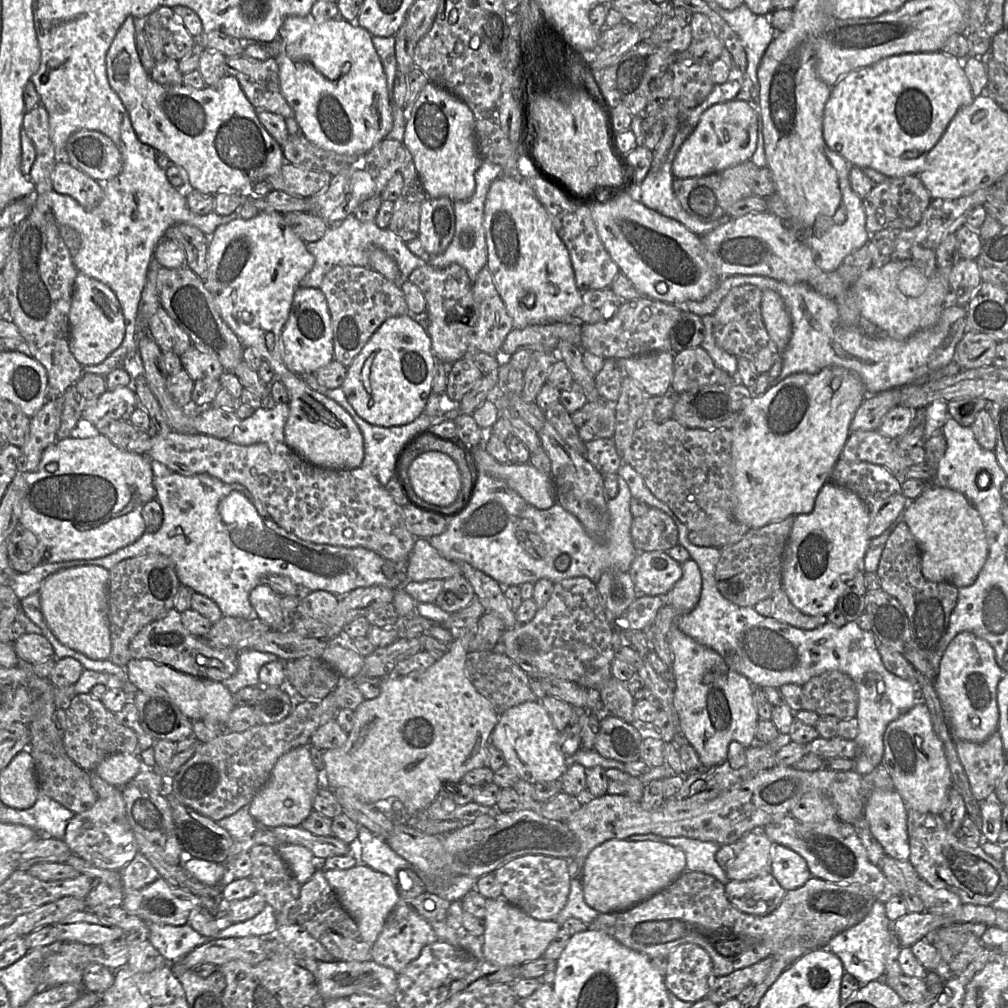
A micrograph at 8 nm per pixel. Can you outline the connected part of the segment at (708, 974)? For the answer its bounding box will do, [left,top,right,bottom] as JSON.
[667,943,715,1002]

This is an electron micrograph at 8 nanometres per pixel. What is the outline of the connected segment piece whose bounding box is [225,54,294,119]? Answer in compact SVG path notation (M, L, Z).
M244 54L226 57L227 75L234 76L244 94L256 110L266 110L284 119L294 116L292 108L281 93L279 65L268 58L263 61L248 59Z

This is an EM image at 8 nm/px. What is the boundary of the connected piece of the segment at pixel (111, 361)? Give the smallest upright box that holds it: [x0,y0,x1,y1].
[82,321,144,387]

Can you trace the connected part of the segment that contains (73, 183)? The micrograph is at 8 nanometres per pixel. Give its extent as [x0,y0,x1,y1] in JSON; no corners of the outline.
[52,162,104,210]

